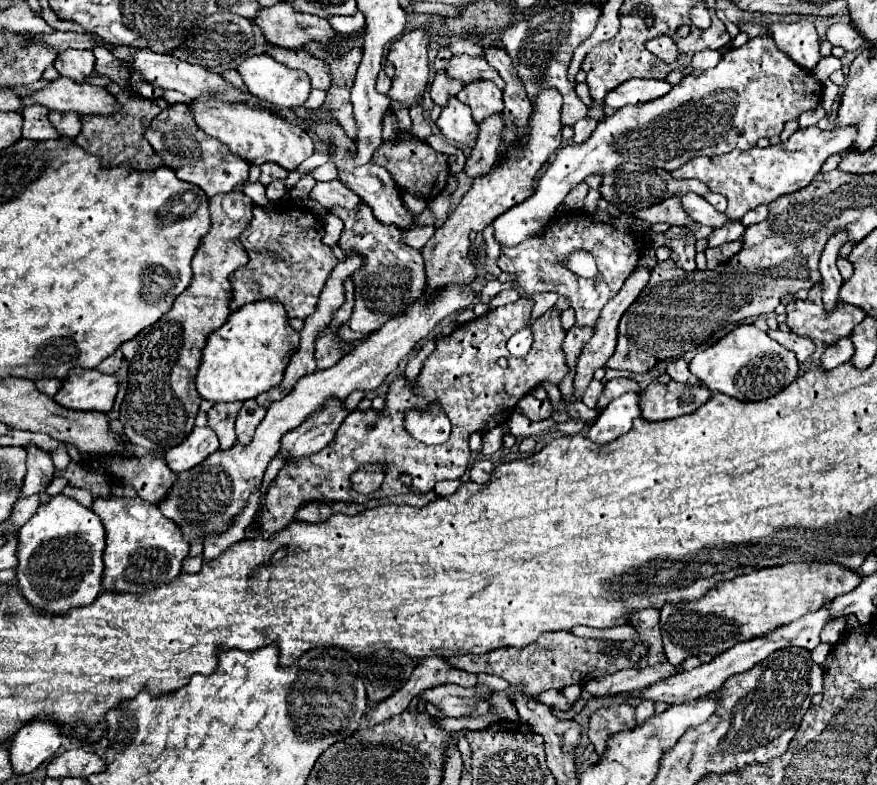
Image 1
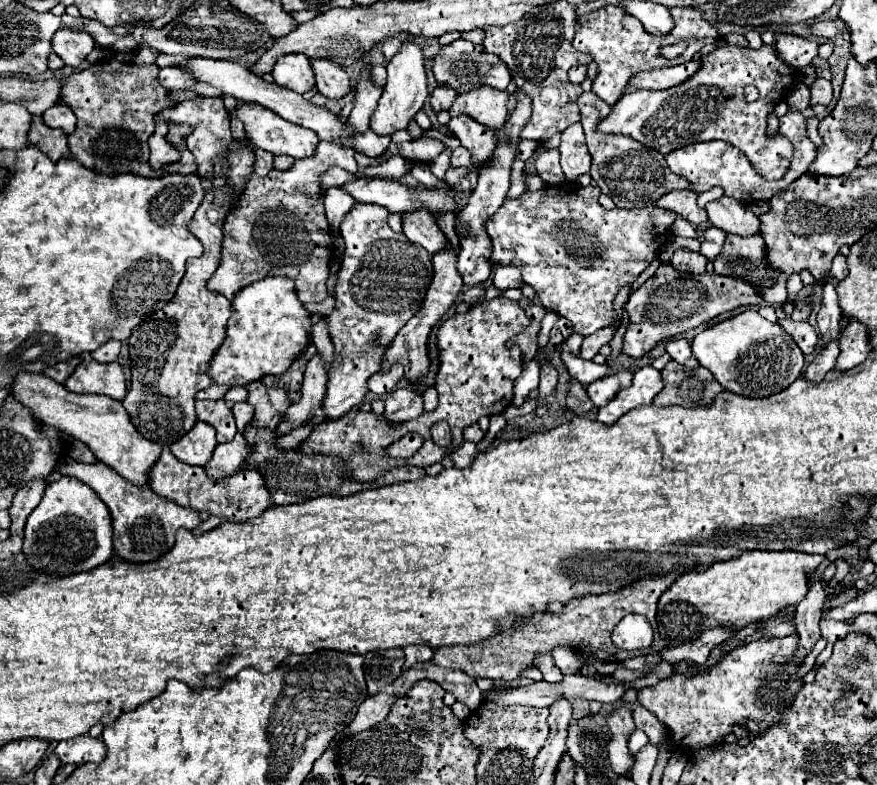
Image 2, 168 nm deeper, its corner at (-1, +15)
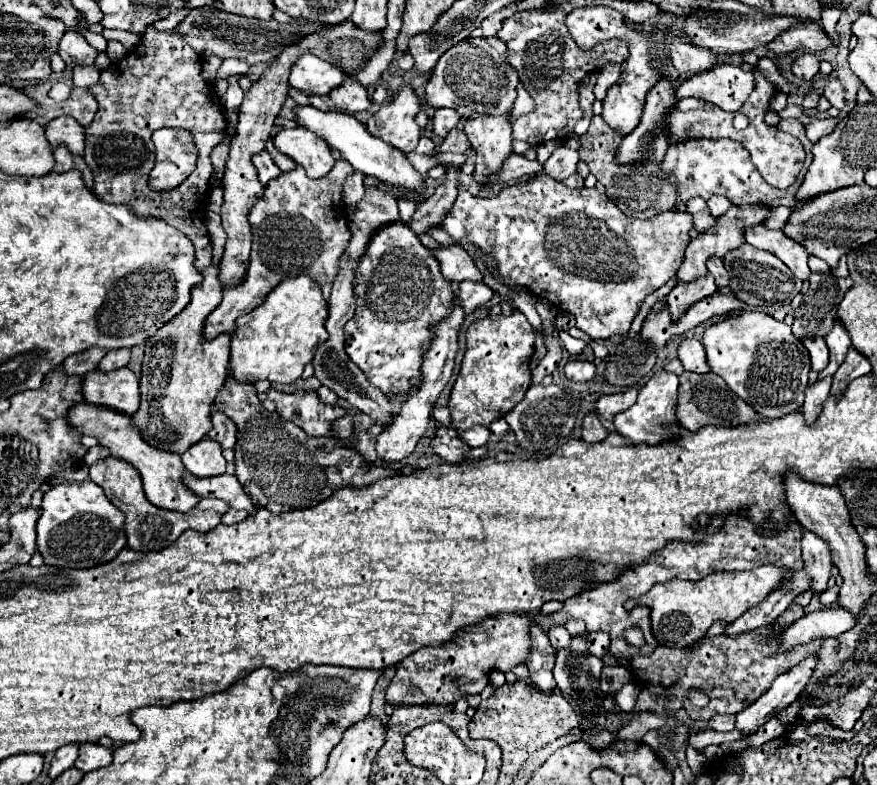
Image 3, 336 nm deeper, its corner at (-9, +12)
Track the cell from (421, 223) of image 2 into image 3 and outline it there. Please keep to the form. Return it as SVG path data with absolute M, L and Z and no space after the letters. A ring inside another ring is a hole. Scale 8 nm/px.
M443 246L441 252L433 252L433 254L437 254L437 260L441 260L441 274L449 282L455 284L463 280L483 282L483 274L461 246Z

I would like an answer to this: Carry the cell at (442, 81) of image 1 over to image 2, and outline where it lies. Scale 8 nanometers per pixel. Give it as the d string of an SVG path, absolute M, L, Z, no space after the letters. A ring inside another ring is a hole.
M437 85L435 91L431 93L431 105L435 111L449 109L455 97L457 97L457 89L453 89L451 85Z

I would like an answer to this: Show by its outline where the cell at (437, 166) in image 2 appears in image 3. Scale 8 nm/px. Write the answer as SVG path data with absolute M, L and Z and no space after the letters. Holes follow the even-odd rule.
M547 174L535 176L531 182L519 182L503 188L495 198L477 198L469 192L459 192L451 212L443 218L443 230L455 240L469 240L499 262L503 280L525 286L537 298L549 300L555 308L573 314L577 328L593 340L605 340L613 334L625 336L641 302L667 284L683 262L689 244L689 228L693 220L689 214L669 210L647 220L625 216L603 192L597 188L567 188Z

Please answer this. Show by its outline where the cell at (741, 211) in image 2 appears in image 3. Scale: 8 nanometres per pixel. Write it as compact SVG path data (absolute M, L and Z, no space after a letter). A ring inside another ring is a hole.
M759 224L749 228L749 232L745 232L745 240L747 244L759 250L775 254L797 278L801 280L809 278L811 270L807 266L807 258L809 258L807 250L799 242L787 238L783 230L767 230L763 224Z

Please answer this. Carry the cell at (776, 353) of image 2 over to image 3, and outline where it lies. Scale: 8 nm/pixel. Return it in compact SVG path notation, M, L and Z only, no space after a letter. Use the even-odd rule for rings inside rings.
M745 310L739 316L711 324L701 342L705 344L711 372L719 374L763 418L783 418L801 408L805 388L809 386L811 364L807 348L791 334L791 326L785 322L759 310Z

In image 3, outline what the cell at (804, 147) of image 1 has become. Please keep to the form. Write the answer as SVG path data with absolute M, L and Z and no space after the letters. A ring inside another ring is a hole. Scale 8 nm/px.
M781 120L777 124L779 130L787 132L787 134L793 134L799 138L799 142L803 144L805 152L807 152L807 158L805 158L805 164L803 164L803 170L799 172L795 184L791 188L785 188L785 190L779 190L779 188L773 188L769 186L765 180L761 180L761 174L757 172L757 168L753 166L749 158L749 152L745 152L745 148L735 142L735 140L729 140L729 138L721 138L721 140L711 140L711 138L697 138L697 140L685 140L685 142L677 142L673 146L669 146L663 162L661 162L661 168L663 172L667 174L667 180L677 188L677 194L679 194L679 200L691 200L695 196L701 196L703 200L709 200L713 194L721 194L721 196L727 196L733 204L737 206L743 206L743 204L765 204L765 206L789 206L789 208L795 208L797 204L797 198L795 198L795 192L797 188L801 186L801 180L811 164L811 148L813 144L807 140L805 136L805 126L799 122L799 120Z

